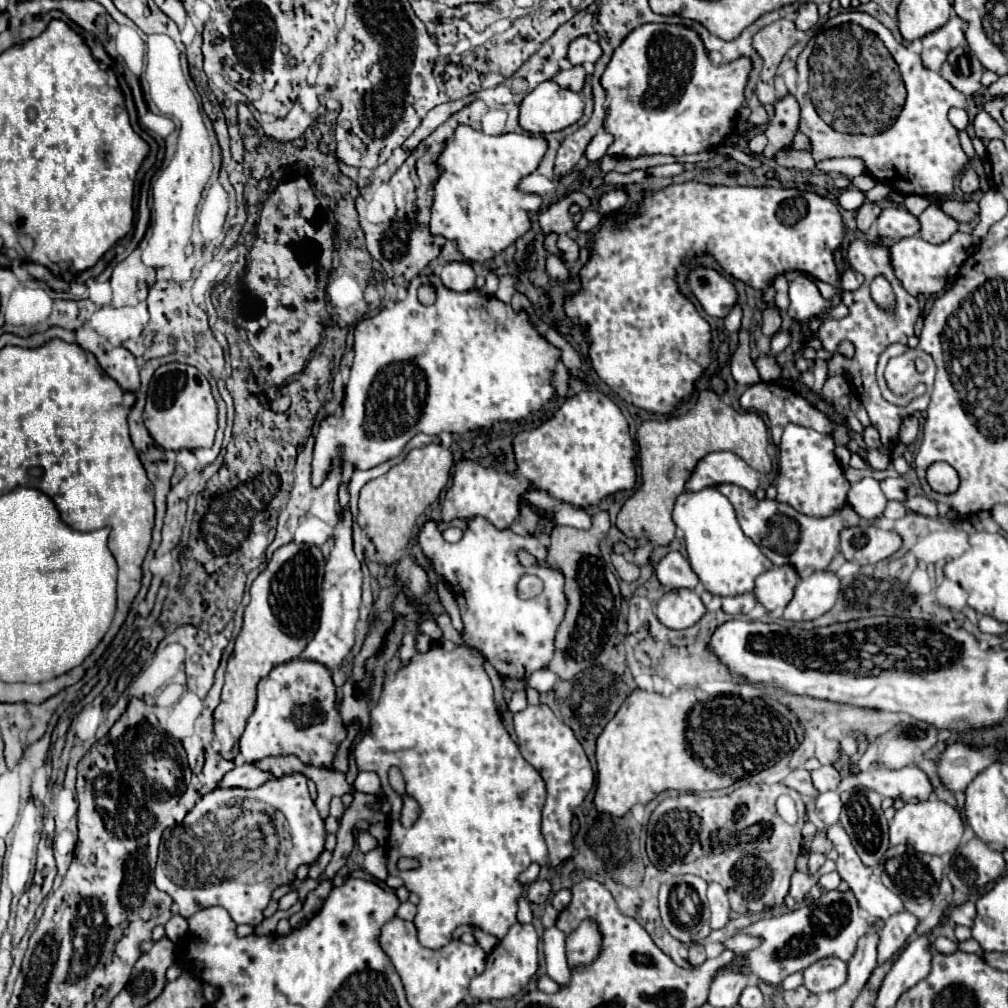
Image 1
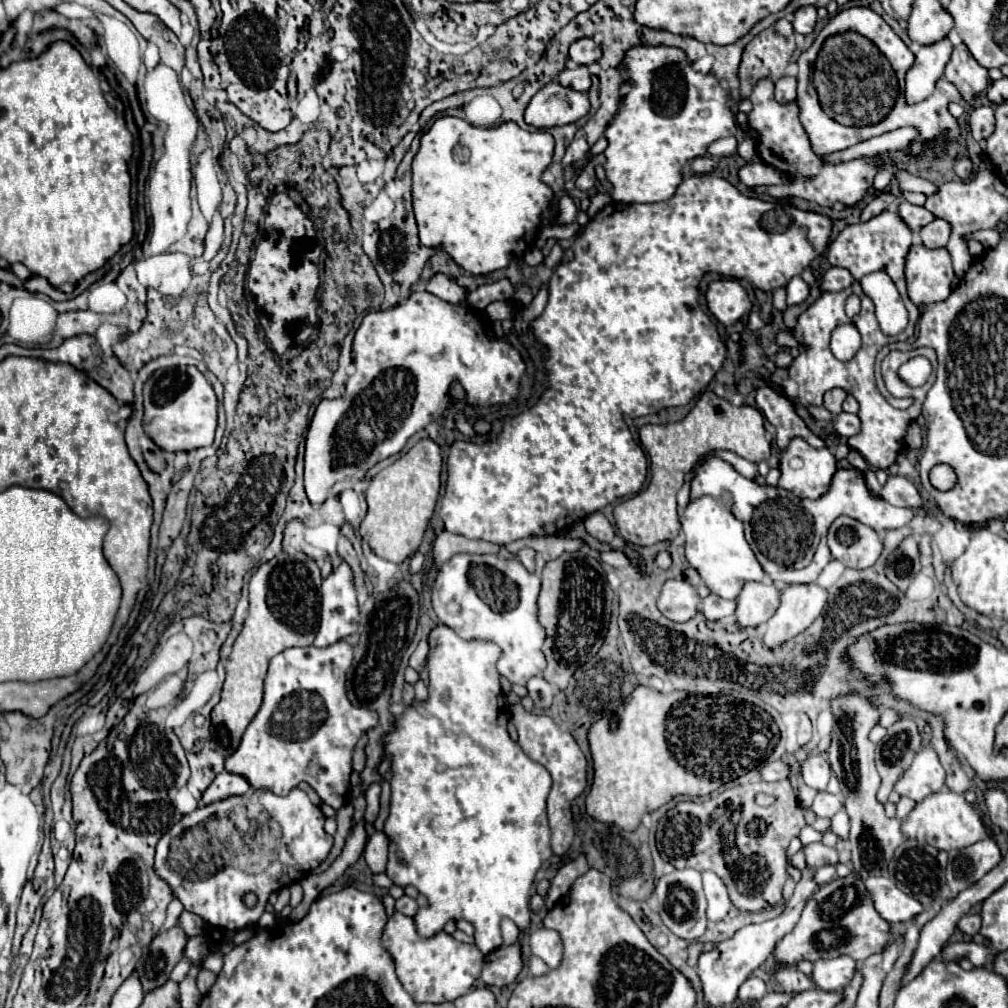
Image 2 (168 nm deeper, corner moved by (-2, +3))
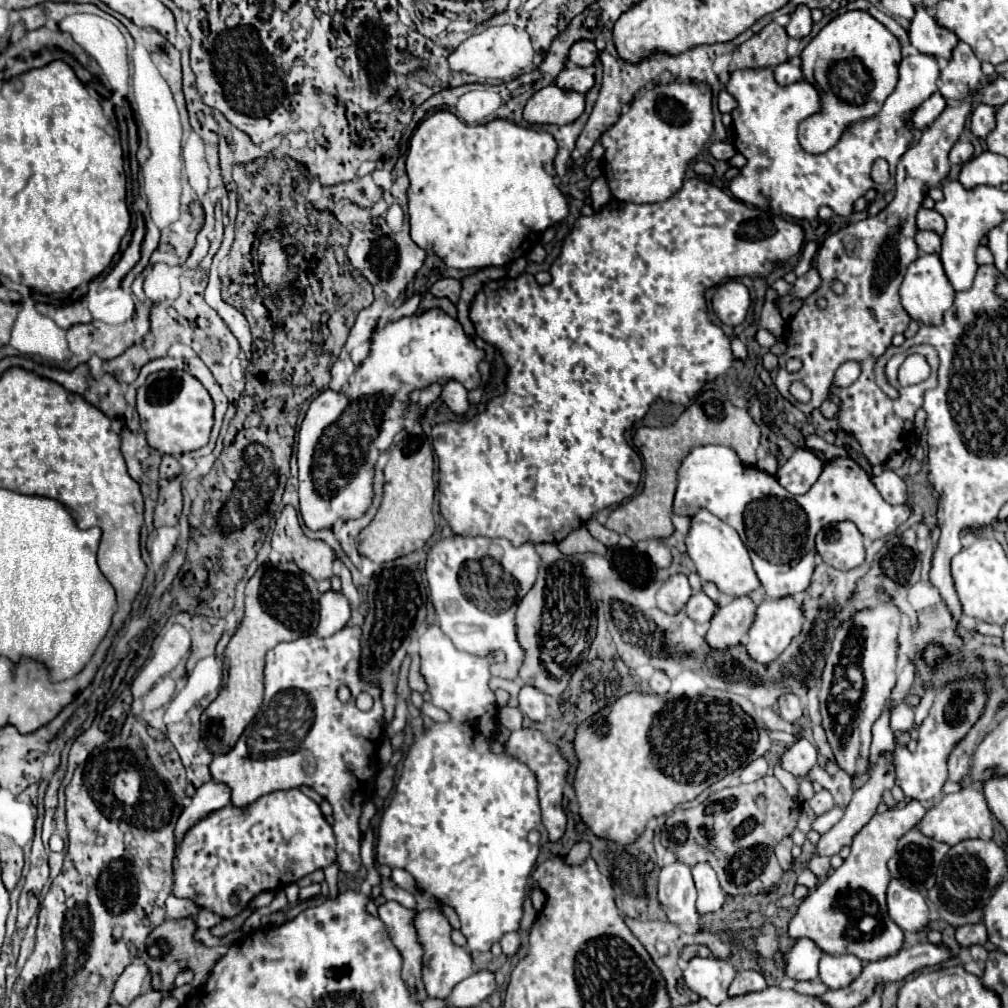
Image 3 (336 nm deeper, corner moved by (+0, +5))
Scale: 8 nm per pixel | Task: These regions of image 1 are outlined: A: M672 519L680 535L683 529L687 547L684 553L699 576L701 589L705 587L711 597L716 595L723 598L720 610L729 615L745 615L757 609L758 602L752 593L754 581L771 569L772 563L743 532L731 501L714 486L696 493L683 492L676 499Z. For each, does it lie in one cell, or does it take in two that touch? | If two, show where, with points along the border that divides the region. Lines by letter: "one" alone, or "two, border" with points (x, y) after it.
A: two, border (751, 593), (744, 592), (723, 598)

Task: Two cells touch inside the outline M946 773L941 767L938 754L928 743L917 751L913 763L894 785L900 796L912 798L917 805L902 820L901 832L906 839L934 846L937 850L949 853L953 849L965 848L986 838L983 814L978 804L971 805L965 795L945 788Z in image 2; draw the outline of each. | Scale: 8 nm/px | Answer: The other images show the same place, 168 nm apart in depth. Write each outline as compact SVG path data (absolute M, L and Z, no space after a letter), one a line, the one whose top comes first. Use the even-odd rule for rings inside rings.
M928 743L917 751L913 763L894 785L900 796L912 798L915 803L945 788L946 773L938 754Z
M944 788L915 805L915 808L902 820L901 832L906 839L928 844L937 850L949 853L950 850L965 848L979 840L984 840L986 838L984 823L978 804L971 805L966 801L965 795Z

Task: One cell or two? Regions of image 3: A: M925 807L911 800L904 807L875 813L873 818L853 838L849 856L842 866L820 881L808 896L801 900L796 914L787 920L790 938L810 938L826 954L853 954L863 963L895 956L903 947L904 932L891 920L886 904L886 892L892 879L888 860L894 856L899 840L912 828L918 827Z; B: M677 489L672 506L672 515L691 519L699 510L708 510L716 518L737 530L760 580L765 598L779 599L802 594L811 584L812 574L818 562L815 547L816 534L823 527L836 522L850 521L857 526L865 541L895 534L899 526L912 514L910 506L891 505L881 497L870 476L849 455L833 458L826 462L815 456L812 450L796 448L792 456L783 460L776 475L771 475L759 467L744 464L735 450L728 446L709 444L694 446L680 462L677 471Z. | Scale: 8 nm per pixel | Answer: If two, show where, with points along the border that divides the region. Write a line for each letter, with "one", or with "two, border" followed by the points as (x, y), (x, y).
A: one
B: two, border (825, 462), (810, 488), (800, 494), (789, 491), (776, 479), (776, 475)

